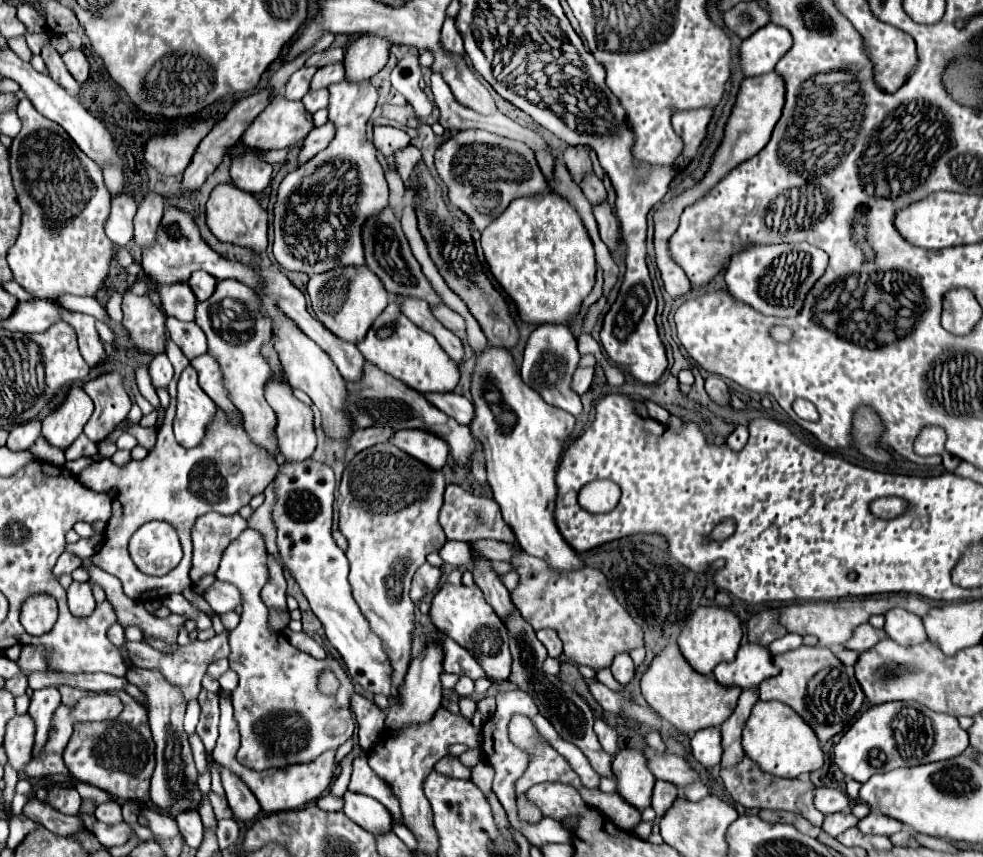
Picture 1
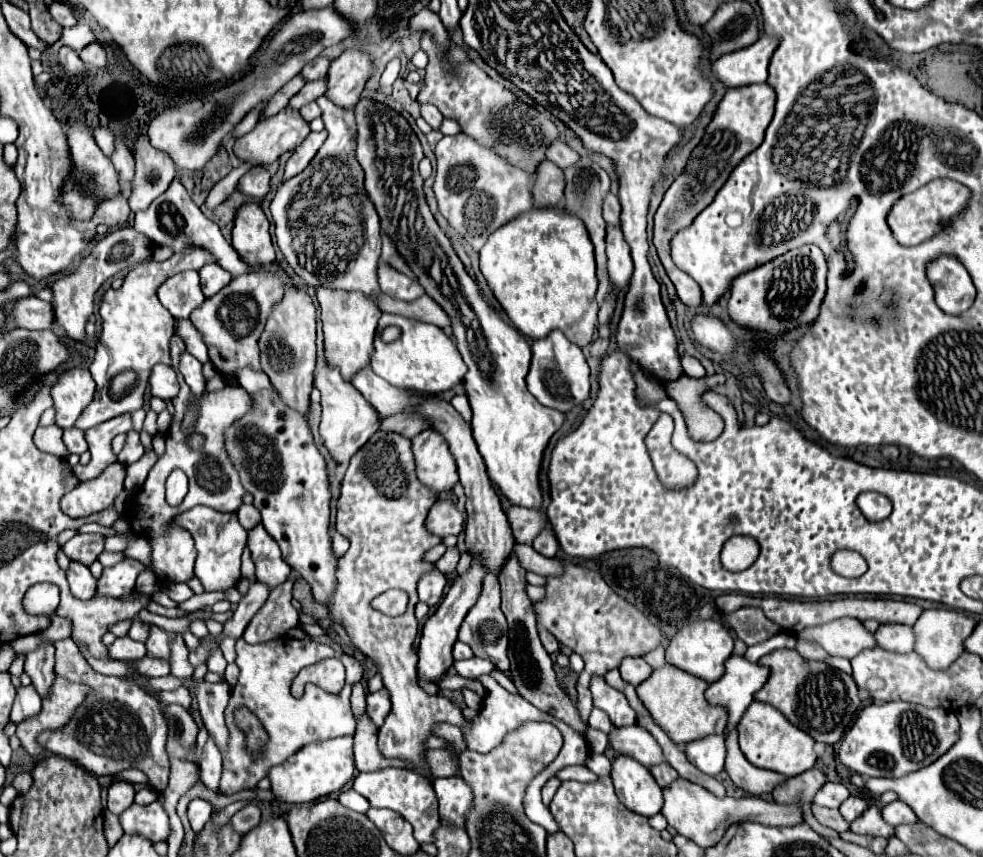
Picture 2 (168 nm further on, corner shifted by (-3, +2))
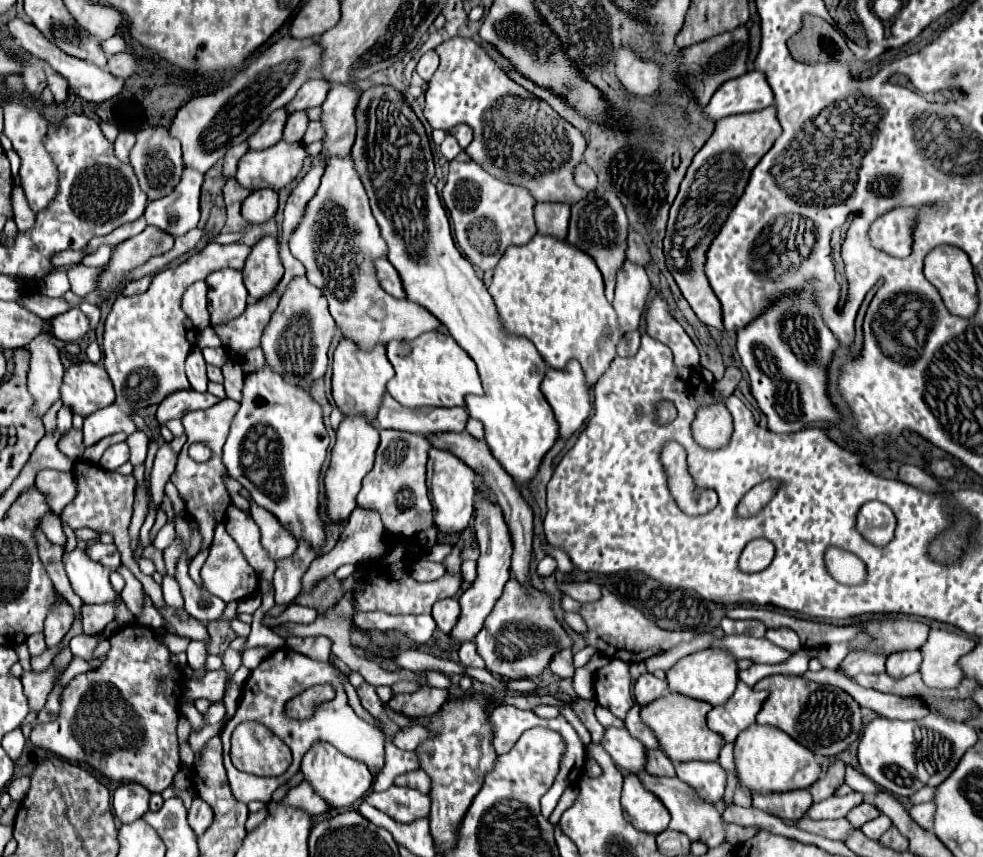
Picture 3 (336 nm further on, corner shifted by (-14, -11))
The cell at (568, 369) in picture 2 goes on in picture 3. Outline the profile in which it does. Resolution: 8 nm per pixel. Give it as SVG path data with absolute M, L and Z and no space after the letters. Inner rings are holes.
M570 362L566 370L548 370L542 392L554 410L560 438L568 440L590 416L590 396L578 362Z

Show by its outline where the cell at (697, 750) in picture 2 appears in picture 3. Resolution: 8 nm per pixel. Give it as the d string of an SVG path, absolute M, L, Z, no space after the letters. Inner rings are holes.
M682 762L676 766L676 776L710 804L716 804L724 796L726 774L718 762Z

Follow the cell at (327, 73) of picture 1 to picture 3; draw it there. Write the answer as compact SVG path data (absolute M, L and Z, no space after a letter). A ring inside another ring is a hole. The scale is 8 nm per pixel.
M304 112L290 114L288 120L286 120L286 126L284 126L282 140L286 140L286 142L300 142L302 136L304 136L306 126L308 126L308 118L306 118Z

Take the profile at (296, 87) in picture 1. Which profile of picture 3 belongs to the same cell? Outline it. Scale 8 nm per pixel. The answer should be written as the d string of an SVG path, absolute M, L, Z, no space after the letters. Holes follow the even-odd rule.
M282 108L272 112L268 116L268 120L246 140L248 142L248 150L264 150L264 148L280 142L286 118L288 118L288 114Z

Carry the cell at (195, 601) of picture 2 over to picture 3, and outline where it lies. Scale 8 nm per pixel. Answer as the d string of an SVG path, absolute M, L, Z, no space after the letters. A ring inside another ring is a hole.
M260 593L248 596L238 601L237 614L247 613L253 615L254 612L261 606L262 596Z

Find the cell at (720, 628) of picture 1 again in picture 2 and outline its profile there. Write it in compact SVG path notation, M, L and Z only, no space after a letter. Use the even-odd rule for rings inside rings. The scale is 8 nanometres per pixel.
M697 619L689 625L683 625L679 633L669 641L665 661L673 663L675 667L713 683L723 673L725 659L733 653L733 637L729 629L719 619Z

